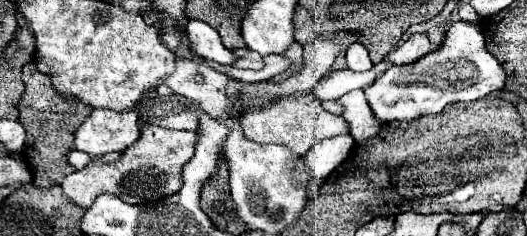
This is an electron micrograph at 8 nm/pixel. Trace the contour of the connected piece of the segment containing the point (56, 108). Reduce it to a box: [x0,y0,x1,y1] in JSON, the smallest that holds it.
[18,62,90,188]

